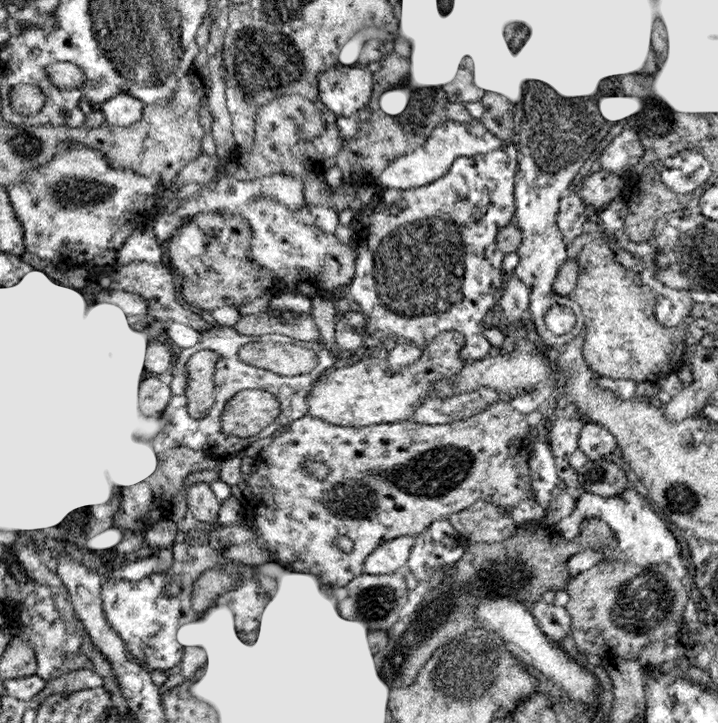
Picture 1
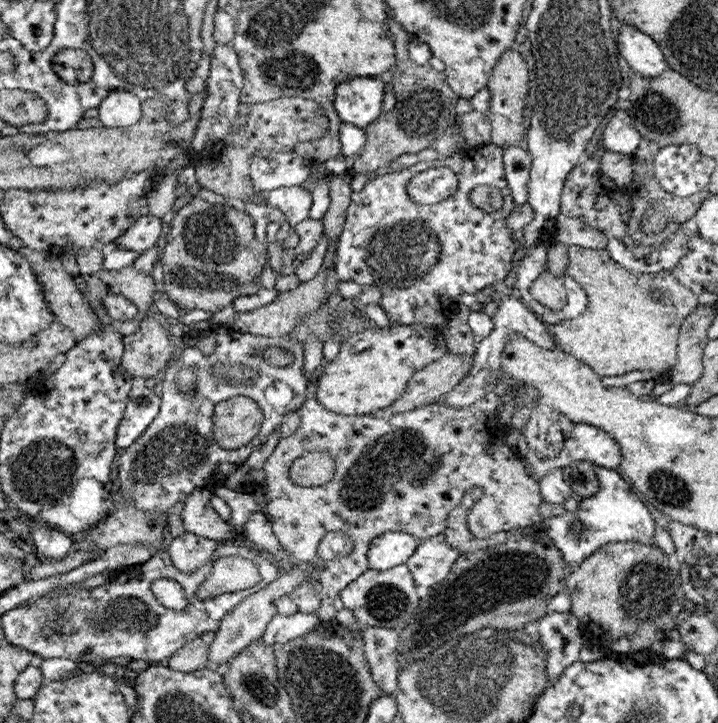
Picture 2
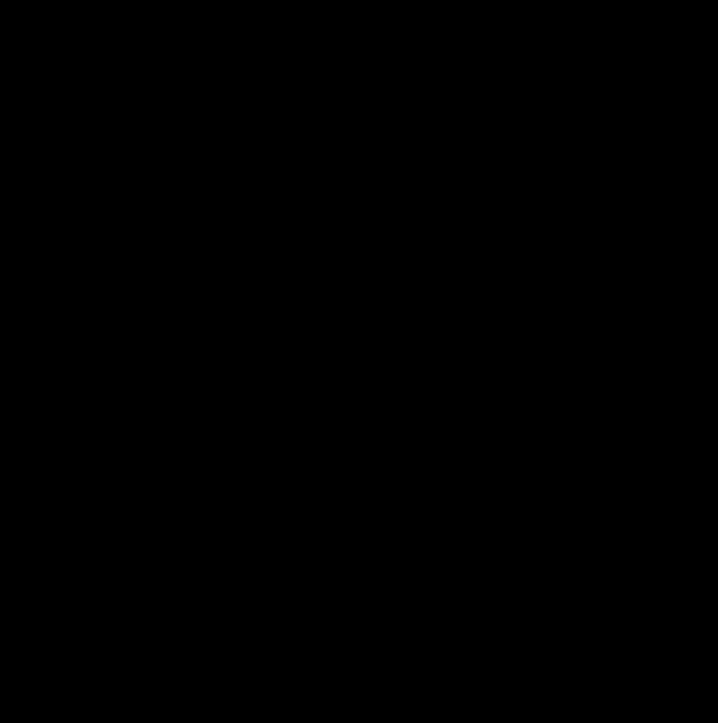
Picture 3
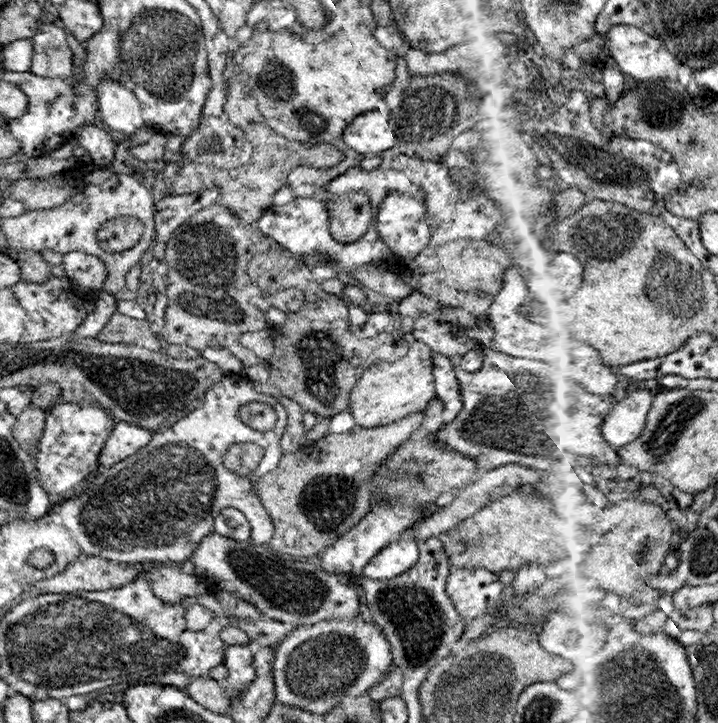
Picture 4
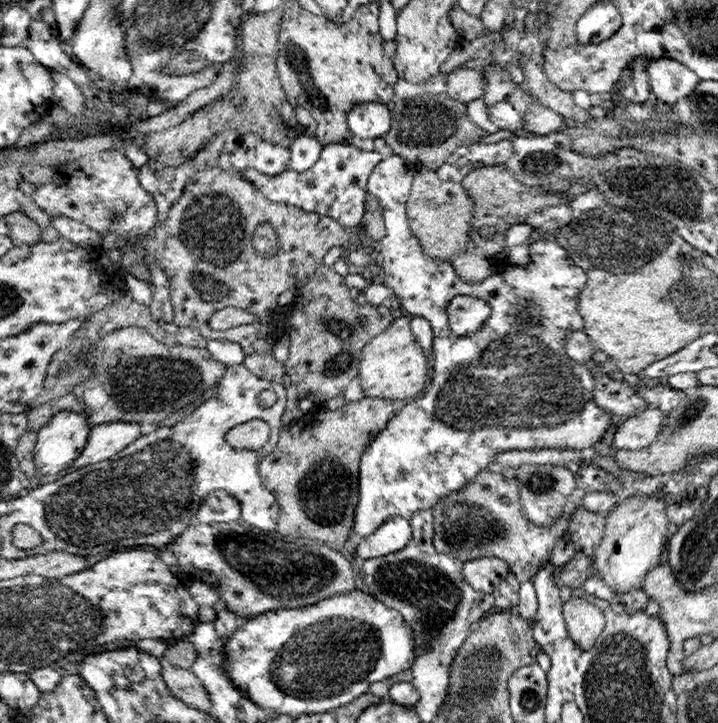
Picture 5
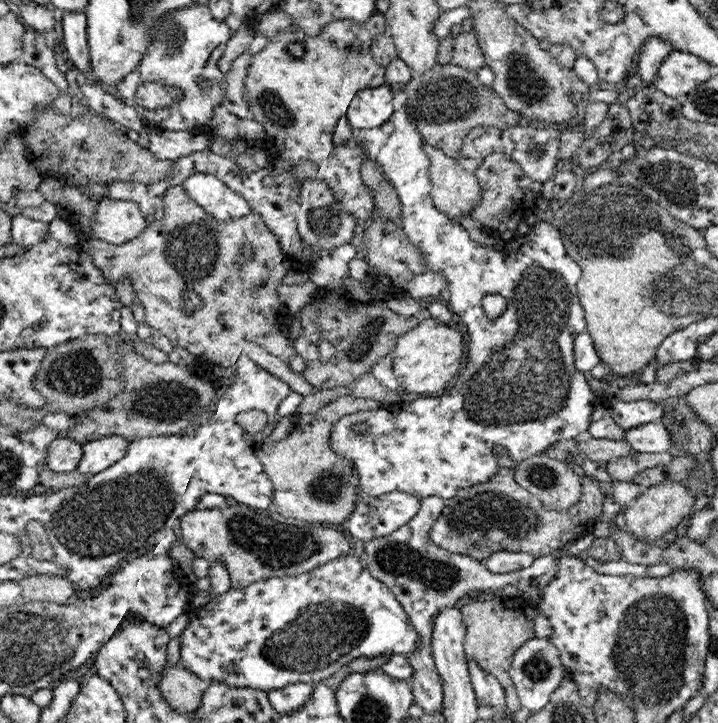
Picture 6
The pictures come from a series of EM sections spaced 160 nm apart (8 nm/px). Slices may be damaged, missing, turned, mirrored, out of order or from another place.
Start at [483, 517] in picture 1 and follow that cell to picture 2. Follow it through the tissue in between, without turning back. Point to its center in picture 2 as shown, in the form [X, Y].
[458, 535]

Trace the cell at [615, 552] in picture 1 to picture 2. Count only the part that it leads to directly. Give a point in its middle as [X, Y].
[618, 513]

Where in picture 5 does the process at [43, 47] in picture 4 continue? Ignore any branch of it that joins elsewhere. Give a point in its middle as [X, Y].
[47, 49]

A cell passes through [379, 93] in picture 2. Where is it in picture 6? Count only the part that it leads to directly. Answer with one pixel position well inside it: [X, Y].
[369, 109]

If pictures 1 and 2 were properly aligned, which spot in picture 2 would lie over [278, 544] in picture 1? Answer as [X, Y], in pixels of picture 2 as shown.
[279, 548]

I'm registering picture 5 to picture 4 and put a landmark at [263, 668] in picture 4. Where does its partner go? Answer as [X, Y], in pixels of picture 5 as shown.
[255, 657]

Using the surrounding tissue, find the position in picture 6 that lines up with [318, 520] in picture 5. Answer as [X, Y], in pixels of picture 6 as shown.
[319, 500]

